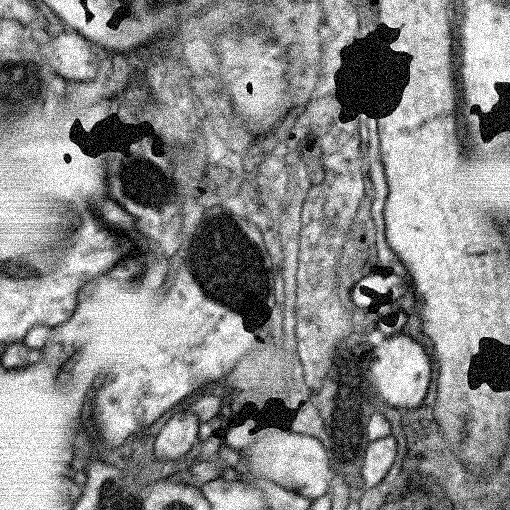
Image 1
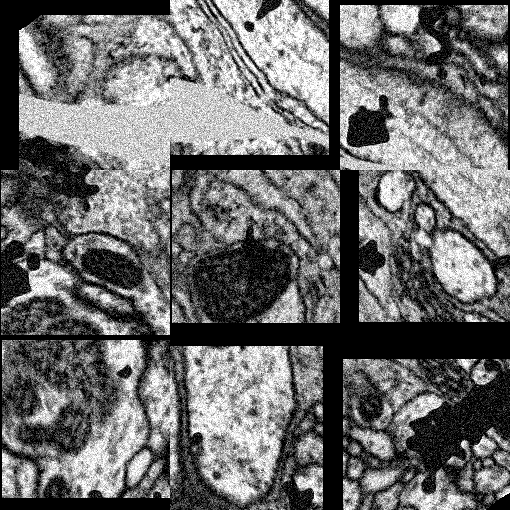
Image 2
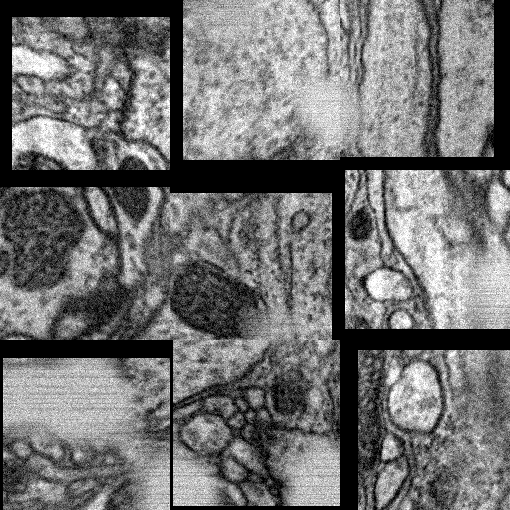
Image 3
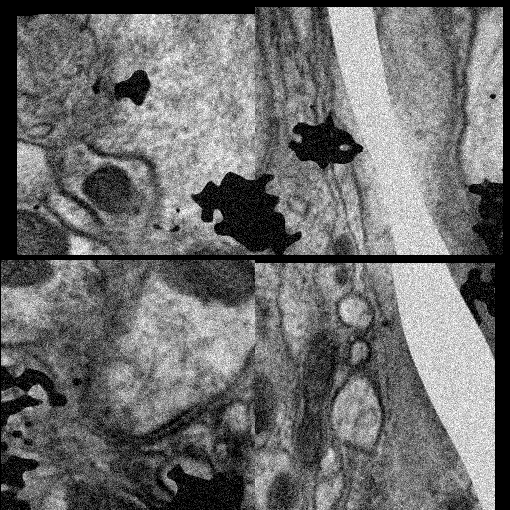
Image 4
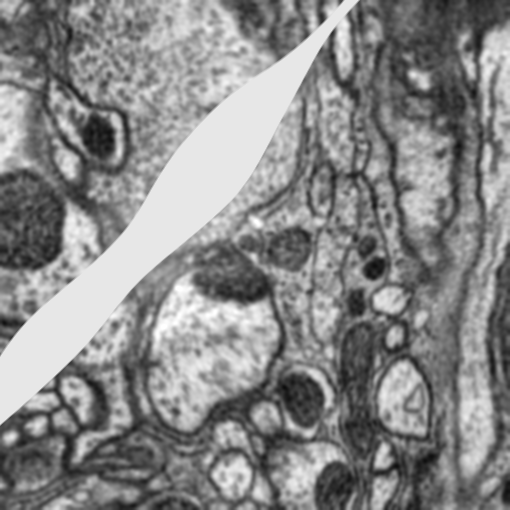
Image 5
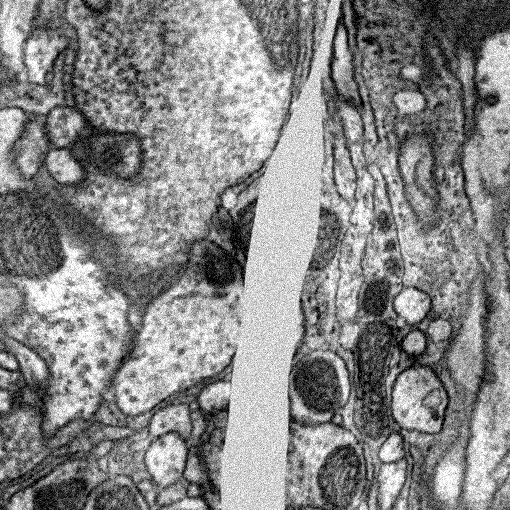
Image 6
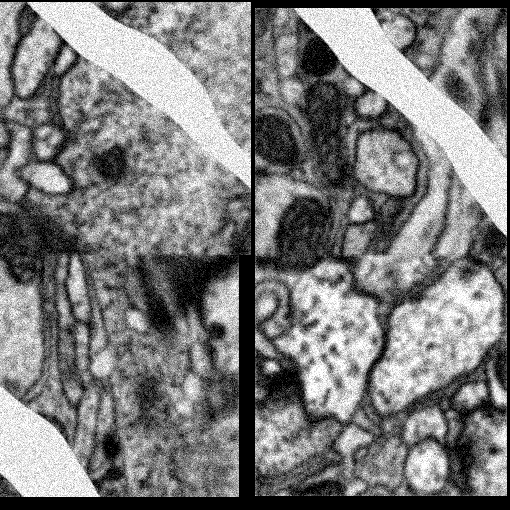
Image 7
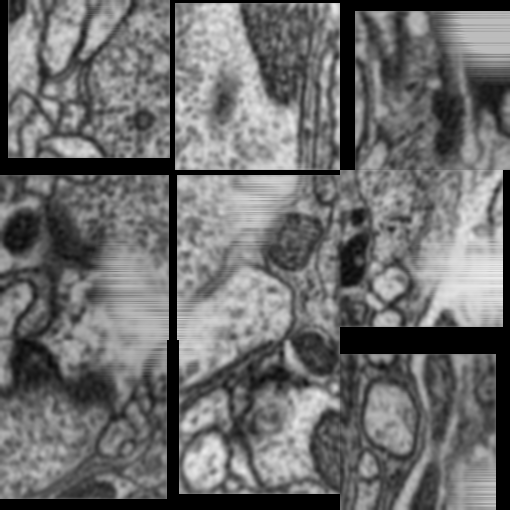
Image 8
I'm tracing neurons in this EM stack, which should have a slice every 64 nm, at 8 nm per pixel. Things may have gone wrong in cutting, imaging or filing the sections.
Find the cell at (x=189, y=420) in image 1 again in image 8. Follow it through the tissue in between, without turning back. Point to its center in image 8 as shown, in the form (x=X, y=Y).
(x=205, y=461)

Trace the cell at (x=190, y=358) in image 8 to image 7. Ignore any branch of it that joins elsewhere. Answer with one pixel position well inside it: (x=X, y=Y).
(x=441, y=334)

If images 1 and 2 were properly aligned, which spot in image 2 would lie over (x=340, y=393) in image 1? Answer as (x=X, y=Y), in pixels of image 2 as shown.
(x=425, y=308)

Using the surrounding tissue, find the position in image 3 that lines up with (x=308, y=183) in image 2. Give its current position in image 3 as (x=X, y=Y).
(x=311, y=276)

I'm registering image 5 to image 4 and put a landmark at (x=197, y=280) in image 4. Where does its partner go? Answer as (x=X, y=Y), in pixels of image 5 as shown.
(x=211, y=281)

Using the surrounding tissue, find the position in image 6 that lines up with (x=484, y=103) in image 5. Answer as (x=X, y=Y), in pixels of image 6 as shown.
(x=476, y=97)

